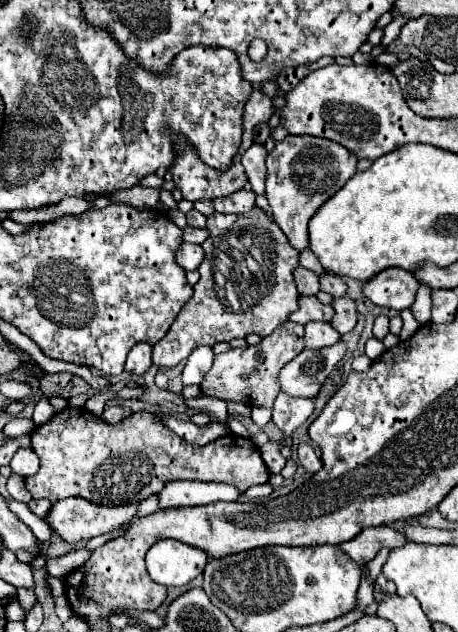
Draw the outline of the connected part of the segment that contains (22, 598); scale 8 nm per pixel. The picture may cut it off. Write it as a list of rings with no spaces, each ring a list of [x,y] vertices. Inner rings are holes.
[[[18,589],[18,591],[16,591],[16,595],[18,595],[18,603],[20,603],[20,607],[24,609],[24,613],[26,613],[26,615],[28,615],[28,613],[30,613],[30,609],[38,603],[38,597],[34,595],[34,591]]]

